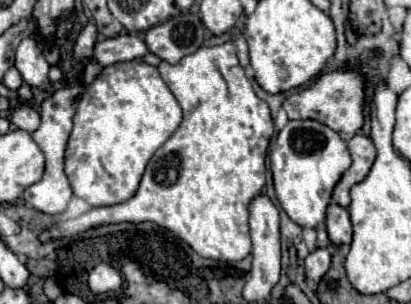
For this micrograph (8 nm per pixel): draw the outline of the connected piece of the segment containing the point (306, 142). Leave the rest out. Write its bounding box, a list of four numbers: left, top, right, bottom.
[271,120,351,228]

